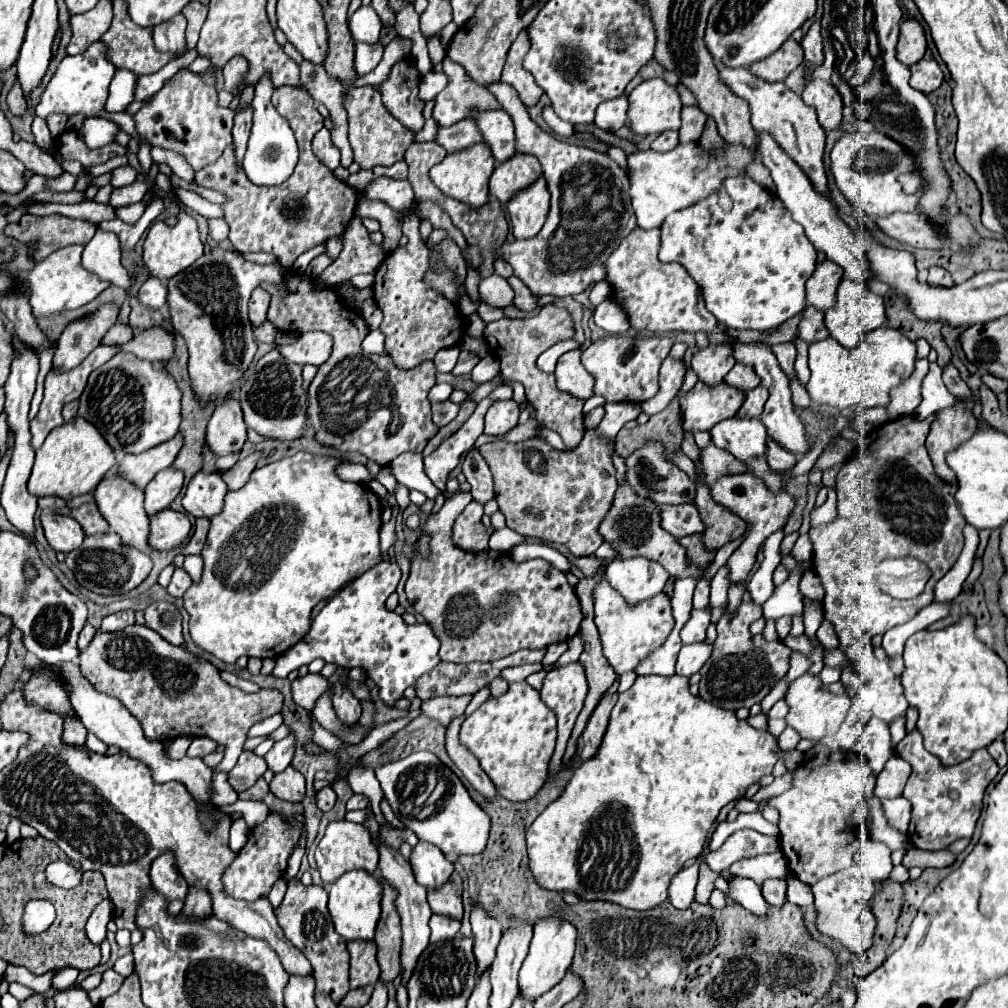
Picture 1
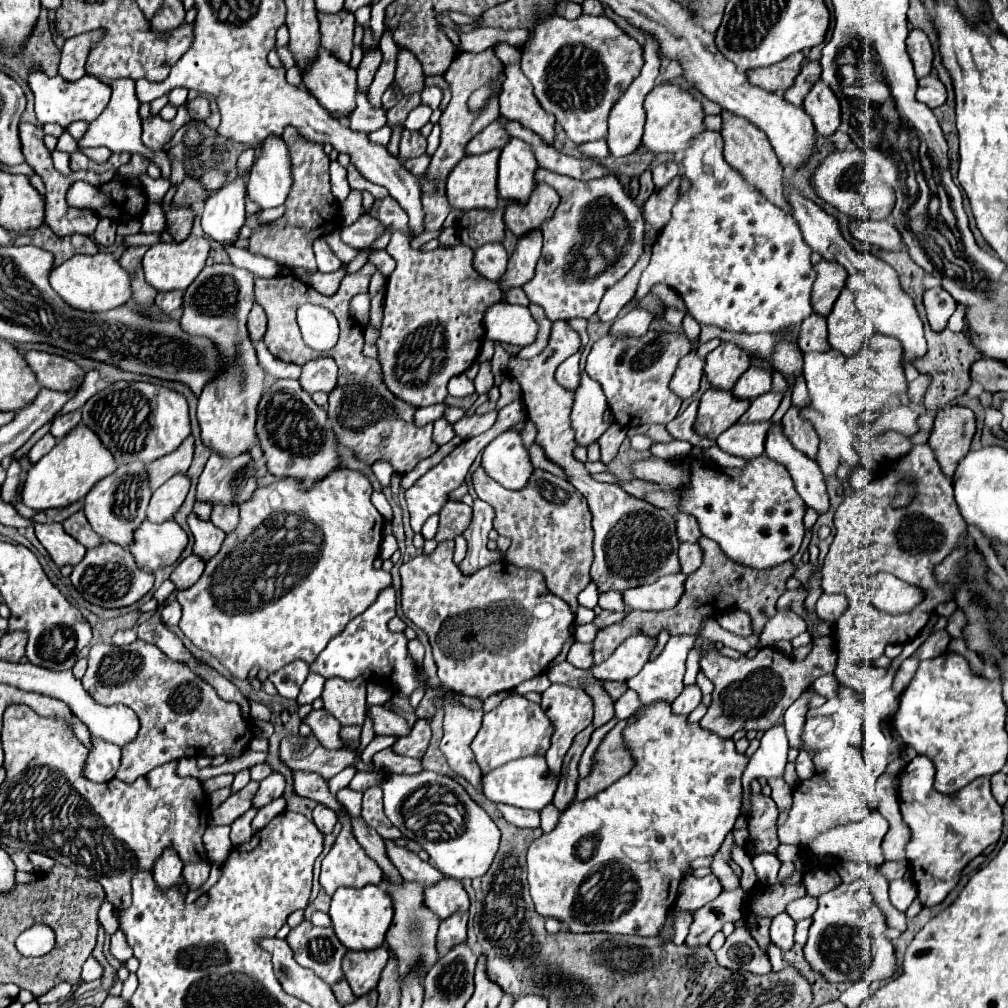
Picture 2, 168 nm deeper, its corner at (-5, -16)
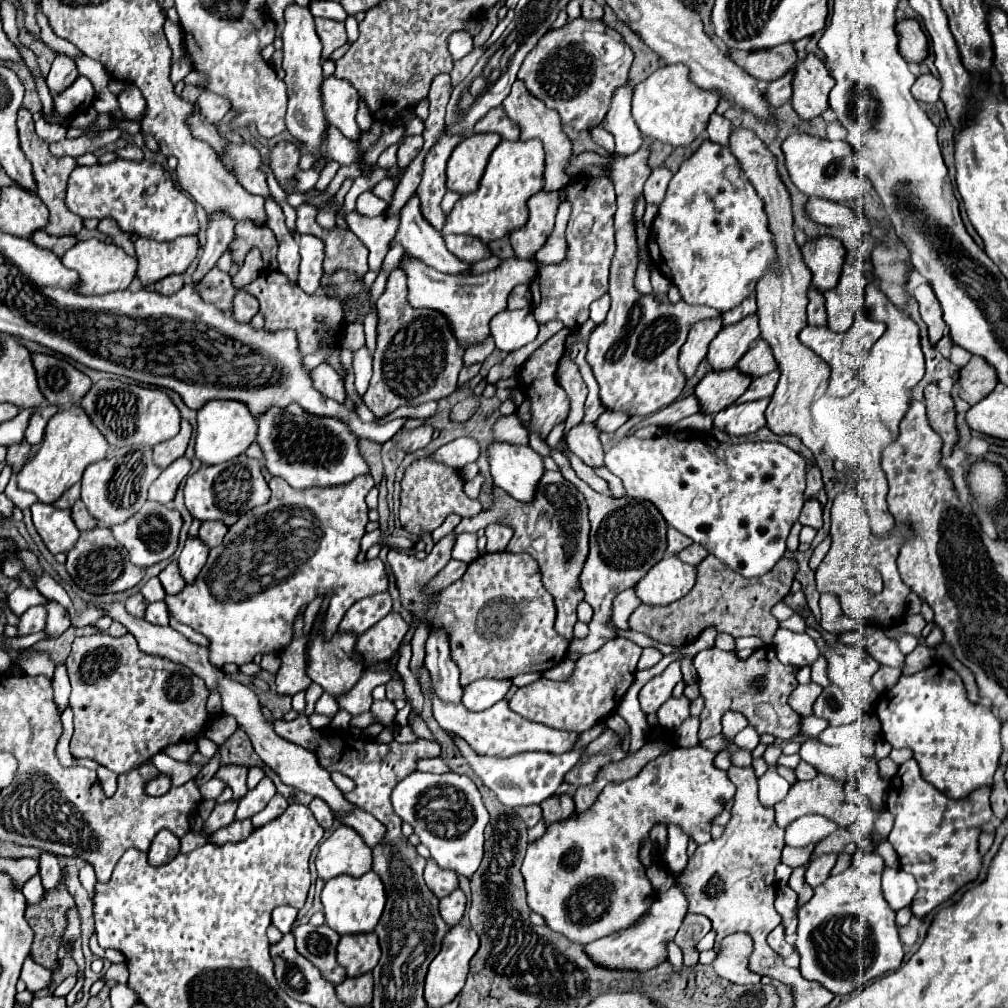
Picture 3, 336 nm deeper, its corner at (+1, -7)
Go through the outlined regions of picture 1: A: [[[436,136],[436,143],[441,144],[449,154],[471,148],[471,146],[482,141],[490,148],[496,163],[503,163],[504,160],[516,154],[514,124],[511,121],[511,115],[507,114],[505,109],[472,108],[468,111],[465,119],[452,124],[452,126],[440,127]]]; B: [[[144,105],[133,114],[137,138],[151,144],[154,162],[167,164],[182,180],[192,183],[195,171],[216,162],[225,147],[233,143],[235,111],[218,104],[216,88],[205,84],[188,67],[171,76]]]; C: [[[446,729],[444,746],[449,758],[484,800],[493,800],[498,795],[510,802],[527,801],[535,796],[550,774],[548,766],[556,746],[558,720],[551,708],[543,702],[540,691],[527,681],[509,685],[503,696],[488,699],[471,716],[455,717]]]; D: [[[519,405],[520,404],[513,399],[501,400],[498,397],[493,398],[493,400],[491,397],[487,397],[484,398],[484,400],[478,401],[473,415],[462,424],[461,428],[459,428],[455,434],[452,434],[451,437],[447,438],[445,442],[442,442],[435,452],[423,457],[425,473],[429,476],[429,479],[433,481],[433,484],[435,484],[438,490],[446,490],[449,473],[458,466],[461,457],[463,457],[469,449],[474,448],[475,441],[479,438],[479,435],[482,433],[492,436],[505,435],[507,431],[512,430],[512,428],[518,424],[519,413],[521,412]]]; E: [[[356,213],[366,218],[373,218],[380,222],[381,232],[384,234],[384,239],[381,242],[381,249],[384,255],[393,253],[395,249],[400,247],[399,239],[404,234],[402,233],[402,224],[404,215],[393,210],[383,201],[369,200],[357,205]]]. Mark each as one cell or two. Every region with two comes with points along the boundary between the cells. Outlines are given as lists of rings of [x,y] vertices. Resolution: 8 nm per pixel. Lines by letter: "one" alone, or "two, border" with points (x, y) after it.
A: two, border (466, 117), (474, 121), (483, 140)
B: two, border (151, 146), (156, 145), (180, 153), (194, 171)
C: two, border (465, 717), (459, 726), (457, 737), (478, 761), (498, 794)
D: two, border (492, 400), (483, 418), (484, 432)
E: one

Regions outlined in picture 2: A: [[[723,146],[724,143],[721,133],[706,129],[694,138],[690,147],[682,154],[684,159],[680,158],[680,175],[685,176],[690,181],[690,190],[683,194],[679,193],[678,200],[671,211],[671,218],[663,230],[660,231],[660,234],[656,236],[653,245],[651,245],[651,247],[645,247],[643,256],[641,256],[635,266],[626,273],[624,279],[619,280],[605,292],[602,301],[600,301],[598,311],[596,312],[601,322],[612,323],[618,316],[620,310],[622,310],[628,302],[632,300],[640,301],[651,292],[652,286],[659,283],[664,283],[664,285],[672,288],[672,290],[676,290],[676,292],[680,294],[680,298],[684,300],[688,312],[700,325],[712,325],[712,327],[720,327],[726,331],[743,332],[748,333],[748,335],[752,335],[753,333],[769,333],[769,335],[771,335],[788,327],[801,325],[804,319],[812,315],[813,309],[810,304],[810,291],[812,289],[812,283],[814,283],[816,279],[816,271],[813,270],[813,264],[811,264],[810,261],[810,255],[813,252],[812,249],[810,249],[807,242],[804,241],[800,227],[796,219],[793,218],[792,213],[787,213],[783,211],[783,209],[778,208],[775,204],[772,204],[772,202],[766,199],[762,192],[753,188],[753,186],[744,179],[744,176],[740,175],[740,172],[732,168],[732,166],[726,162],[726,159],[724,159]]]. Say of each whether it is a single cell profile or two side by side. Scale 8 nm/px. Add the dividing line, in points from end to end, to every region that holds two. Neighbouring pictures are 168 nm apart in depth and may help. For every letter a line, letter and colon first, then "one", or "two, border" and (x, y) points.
A: two, border (651, 247), (648, 262), (639, 277), (635, 293), (632, 297), (634, 299)

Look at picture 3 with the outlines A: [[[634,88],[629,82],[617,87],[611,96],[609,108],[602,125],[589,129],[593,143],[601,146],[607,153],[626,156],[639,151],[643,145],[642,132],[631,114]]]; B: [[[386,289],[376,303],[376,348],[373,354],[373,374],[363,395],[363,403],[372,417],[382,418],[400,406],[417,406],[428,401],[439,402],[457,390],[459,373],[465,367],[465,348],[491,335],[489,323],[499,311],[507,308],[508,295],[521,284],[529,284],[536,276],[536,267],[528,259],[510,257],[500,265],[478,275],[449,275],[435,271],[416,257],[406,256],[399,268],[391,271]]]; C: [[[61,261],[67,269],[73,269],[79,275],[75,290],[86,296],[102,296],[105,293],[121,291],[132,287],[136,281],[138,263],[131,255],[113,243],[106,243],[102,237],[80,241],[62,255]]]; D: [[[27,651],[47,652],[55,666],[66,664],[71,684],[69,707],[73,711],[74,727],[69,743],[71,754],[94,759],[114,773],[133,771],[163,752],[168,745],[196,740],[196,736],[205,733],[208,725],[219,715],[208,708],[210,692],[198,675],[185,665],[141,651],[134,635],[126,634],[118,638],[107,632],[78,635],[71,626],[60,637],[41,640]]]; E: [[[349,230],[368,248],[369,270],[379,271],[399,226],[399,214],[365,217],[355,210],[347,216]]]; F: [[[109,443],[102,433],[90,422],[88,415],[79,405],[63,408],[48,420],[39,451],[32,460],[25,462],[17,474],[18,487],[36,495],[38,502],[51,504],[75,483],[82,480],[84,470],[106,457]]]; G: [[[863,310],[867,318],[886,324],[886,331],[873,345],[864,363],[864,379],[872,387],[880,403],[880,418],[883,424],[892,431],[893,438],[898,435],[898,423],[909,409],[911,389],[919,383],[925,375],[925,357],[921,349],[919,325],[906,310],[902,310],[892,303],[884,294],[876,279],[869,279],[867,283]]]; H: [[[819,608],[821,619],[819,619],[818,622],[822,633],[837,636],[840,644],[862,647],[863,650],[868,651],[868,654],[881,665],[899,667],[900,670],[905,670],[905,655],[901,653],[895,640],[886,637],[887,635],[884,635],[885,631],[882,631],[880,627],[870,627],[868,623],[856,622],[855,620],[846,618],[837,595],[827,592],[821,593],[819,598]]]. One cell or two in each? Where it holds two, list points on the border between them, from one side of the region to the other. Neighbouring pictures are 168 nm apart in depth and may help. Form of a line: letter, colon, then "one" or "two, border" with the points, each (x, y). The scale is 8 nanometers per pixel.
A: two, border (602, 128), (605, 128), (613, 137), (614, 153)
B: two, border (399, 268), (407, 277), (407, 300), (414, 307), (437, 309), (465, 347)
C: one
D: two, border (84, 636), (79, 635), (71, 643), (71, 651), (65, 659), (65, 663)
E: one
F: one
G: one
H: two, border (864, 623), (856, 629), (845, 630), (837, 636)

